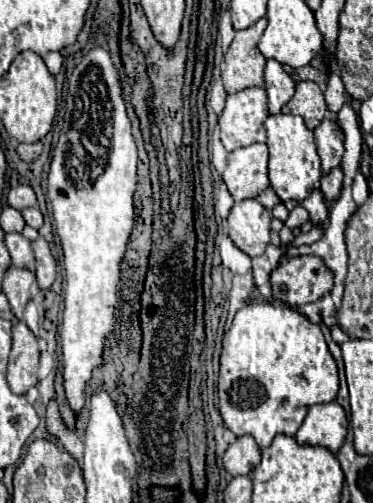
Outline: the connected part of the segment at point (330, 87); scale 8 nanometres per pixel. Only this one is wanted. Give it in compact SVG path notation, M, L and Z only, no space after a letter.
M331 74L329 76L329 82L327 82L327 90L325 90L325 102L329 106L331 112L339 112L341 106L345 104L345 88L343 88L343 82L339 78L339 74Z

